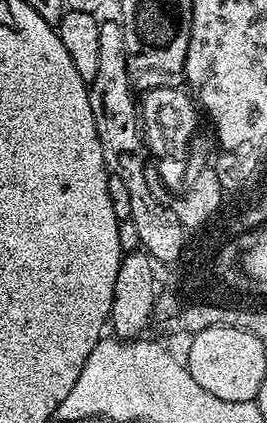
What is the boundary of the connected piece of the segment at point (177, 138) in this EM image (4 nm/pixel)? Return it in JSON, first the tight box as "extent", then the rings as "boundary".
{"extent":[140,86,200,188],"boundary":[[[158,86],[140,98],[144,146],[151,155],[154,153],[158,157],[156,174],[170,188],[178,185],[181,187],[187,177],[186,153],[190,150],[190,141],[198,130],[198,118],[200,119],[200,110],[195,99],[185,89],[182,90],[177,90],[174,86]]]}

